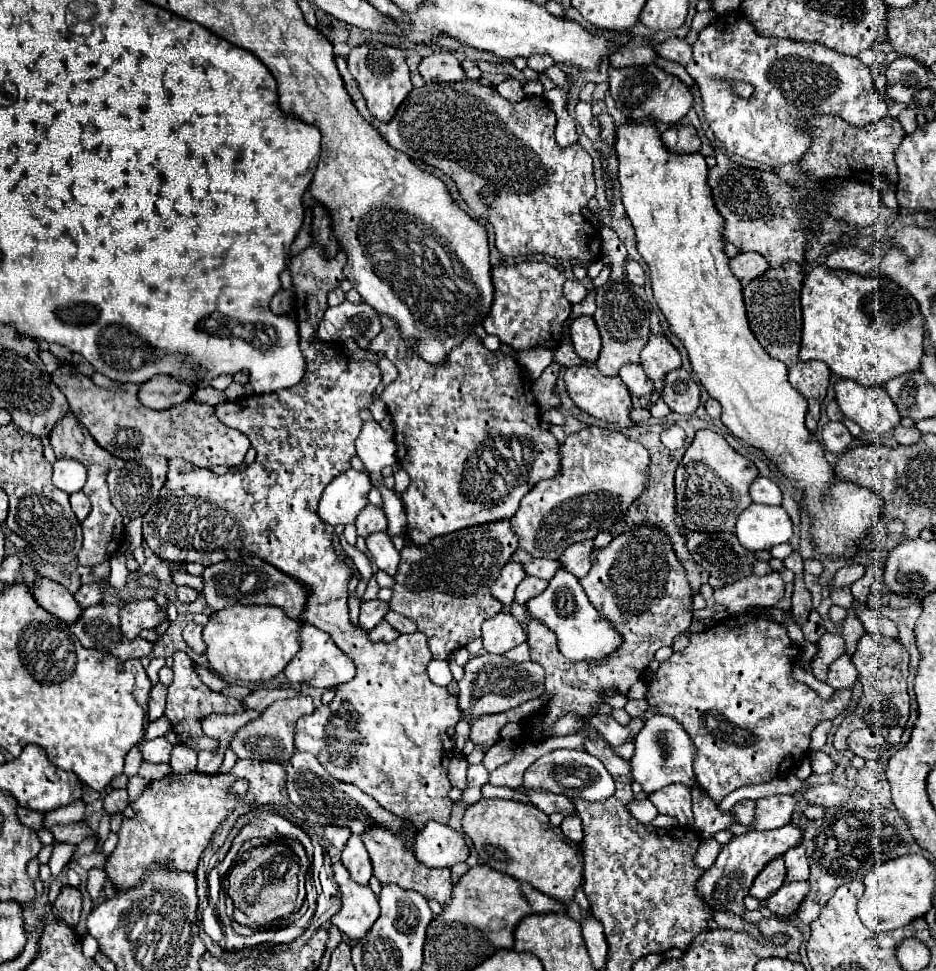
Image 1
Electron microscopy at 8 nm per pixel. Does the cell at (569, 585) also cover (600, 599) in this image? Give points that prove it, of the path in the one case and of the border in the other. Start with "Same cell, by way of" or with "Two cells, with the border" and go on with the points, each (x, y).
Two cells, with the border (615, 652), (619, 650), (619, 647), (622, 647), (621, 632), (613, 625), (612, 621), (601, 615), (591, 605), (587, 594), (580, 586), (579, 579)

